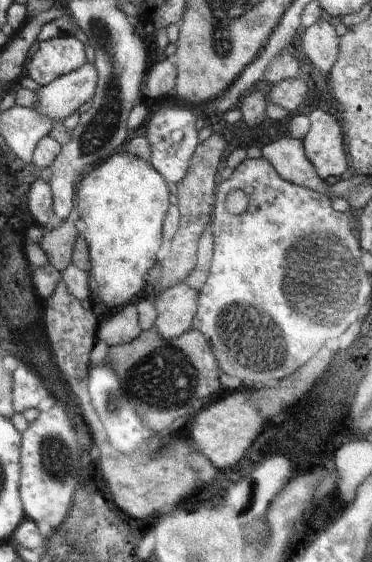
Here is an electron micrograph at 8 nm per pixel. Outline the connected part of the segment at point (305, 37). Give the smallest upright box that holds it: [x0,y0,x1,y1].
[301,17,339,75]

